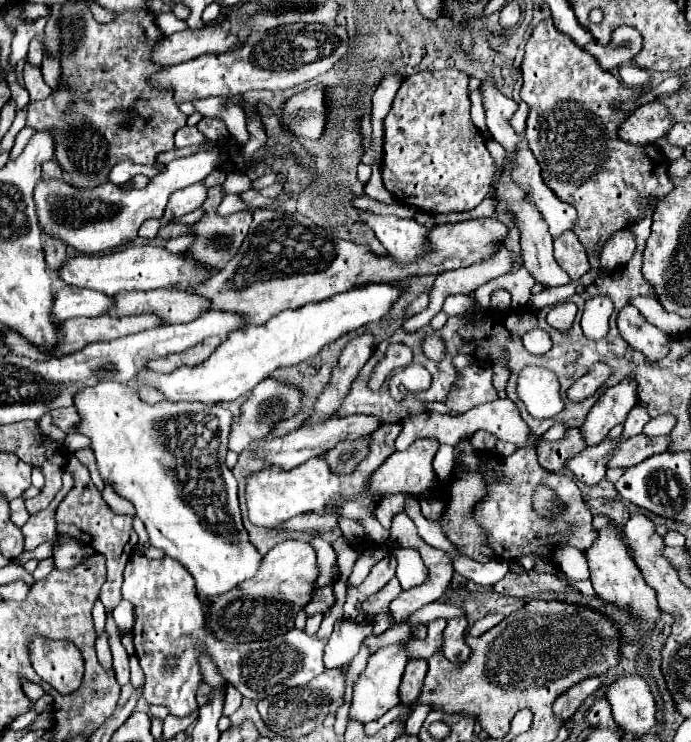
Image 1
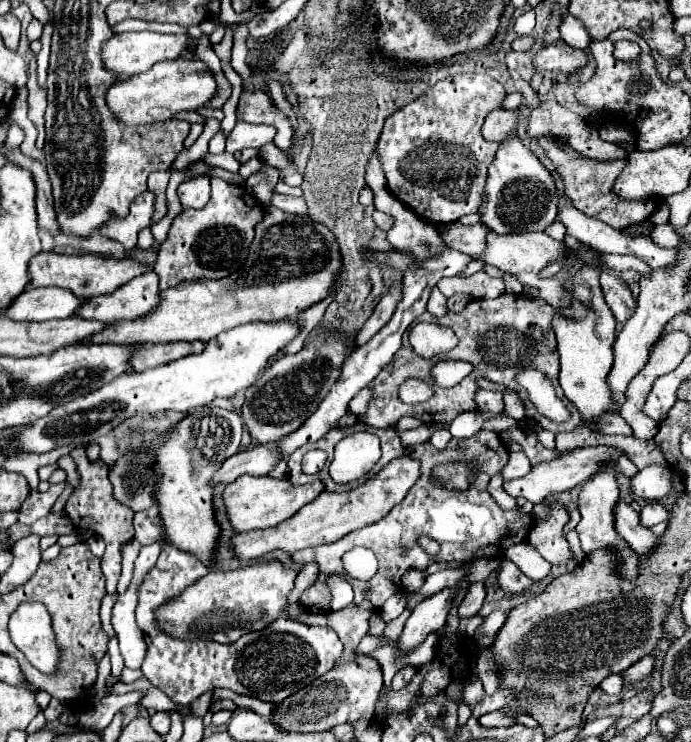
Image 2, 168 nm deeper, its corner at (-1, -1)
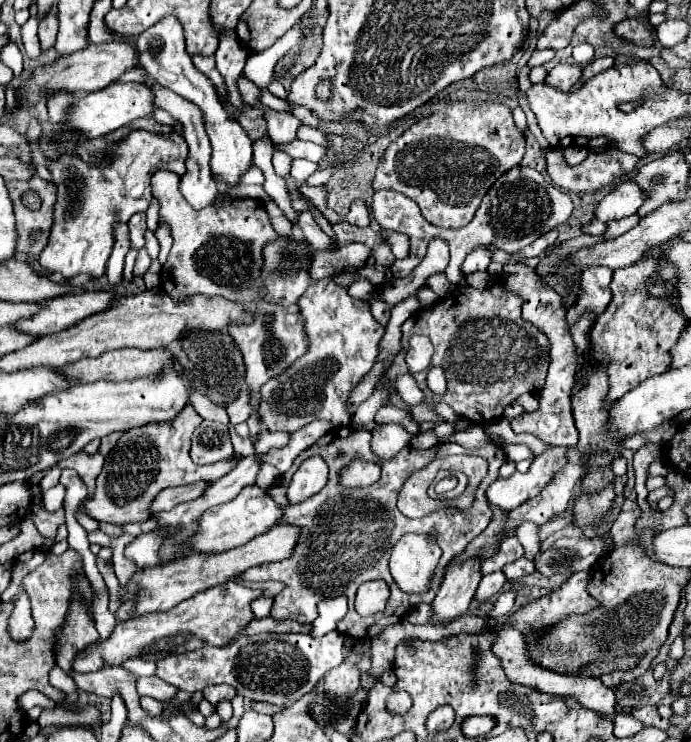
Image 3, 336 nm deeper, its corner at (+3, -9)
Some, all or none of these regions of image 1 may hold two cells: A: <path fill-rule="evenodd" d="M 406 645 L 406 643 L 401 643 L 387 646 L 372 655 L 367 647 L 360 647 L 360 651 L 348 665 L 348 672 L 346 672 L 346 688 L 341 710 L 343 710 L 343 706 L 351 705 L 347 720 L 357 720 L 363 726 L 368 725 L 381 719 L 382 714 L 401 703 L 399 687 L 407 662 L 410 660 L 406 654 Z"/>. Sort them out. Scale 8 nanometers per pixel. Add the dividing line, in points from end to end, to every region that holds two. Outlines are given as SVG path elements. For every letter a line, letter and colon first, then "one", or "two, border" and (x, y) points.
A: two, border (370, 655), (364, 668), (354, 680), (350, 703)

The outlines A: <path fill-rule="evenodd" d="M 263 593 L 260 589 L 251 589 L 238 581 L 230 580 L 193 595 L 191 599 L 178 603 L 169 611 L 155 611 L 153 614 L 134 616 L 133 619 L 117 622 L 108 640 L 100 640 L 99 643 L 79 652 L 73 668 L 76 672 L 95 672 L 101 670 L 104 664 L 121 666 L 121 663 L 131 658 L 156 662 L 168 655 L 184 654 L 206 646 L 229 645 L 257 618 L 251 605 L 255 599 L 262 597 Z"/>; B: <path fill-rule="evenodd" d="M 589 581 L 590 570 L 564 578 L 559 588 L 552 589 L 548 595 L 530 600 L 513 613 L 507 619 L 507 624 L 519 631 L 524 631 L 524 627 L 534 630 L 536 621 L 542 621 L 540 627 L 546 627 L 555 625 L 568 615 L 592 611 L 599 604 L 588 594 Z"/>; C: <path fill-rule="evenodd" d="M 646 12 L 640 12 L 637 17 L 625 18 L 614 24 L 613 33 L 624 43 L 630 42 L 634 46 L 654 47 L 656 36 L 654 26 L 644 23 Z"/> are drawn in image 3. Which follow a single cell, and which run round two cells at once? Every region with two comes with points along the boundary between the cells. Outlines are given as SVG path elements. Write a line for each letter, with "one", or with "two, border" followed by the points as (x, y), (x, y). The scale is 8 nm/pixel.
A: one
B: one
C: one

